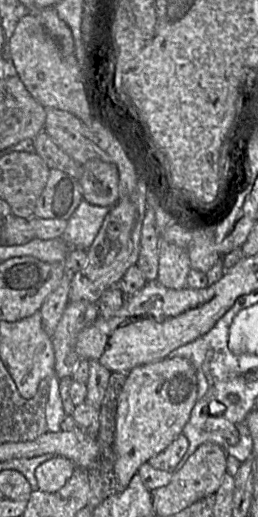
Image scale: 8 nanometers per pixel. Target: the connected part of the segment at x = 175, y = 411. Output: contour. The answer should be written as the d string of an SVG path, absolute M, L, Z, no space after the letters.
M169 356L137 366L126 376L118 397L113 445L117 492L128 487L143 463L162 452L182 434L198 394L196 371L188 360L181 357Z

